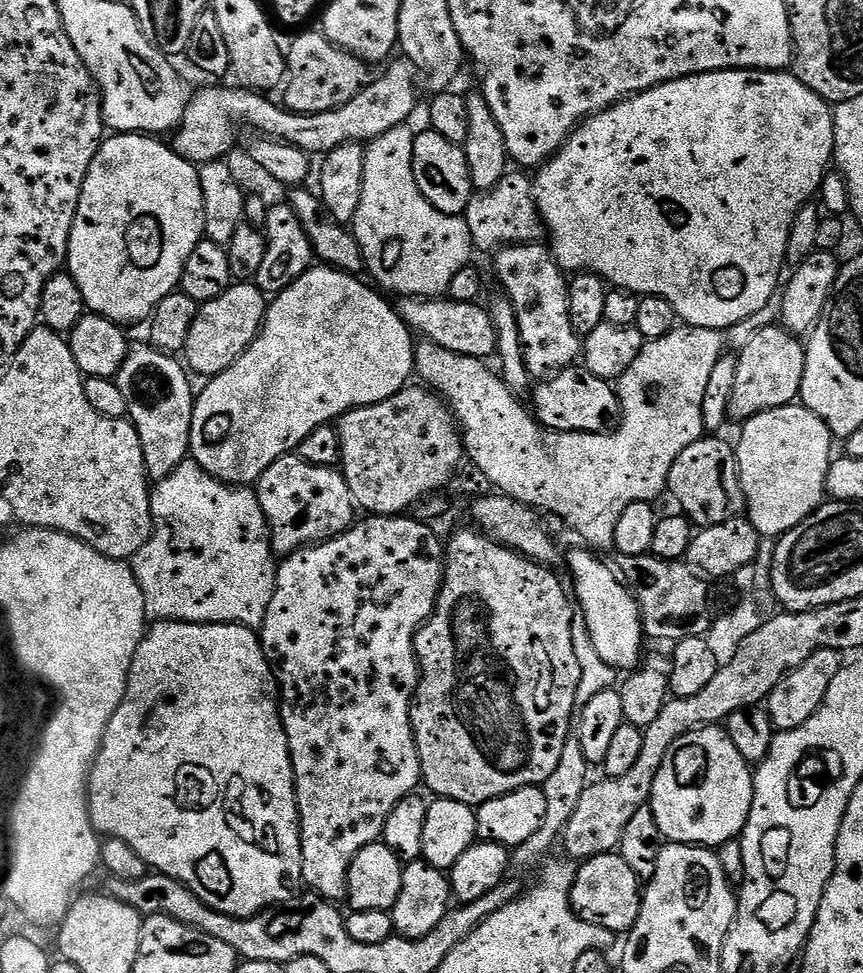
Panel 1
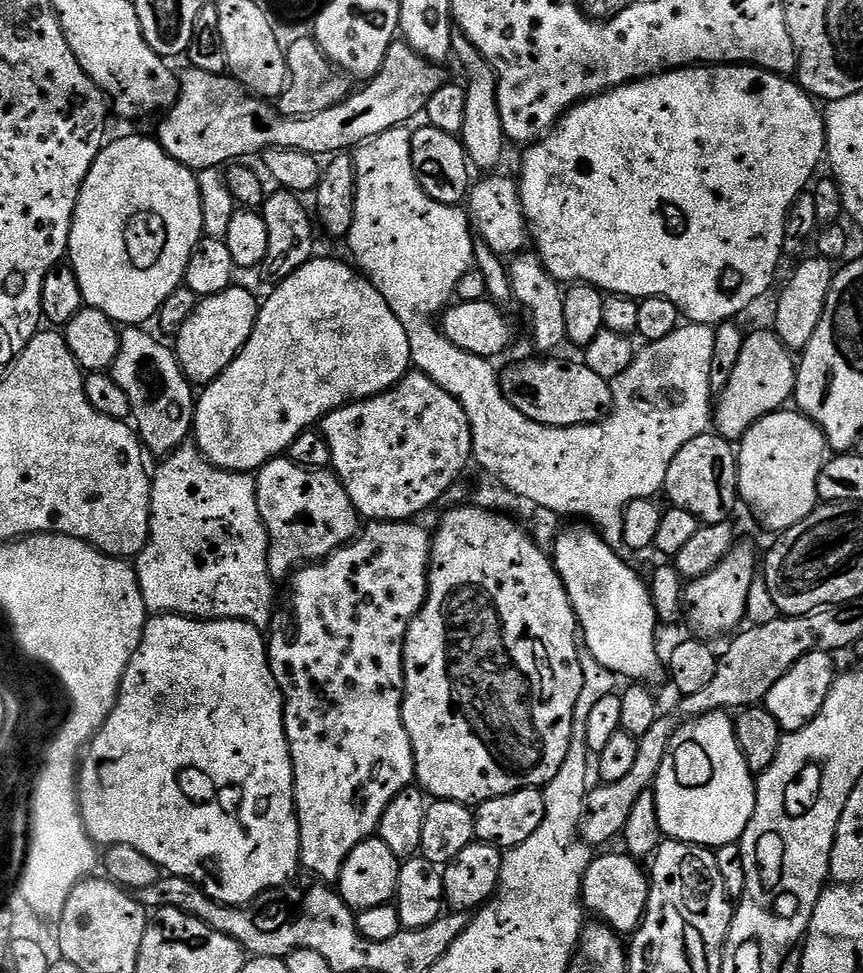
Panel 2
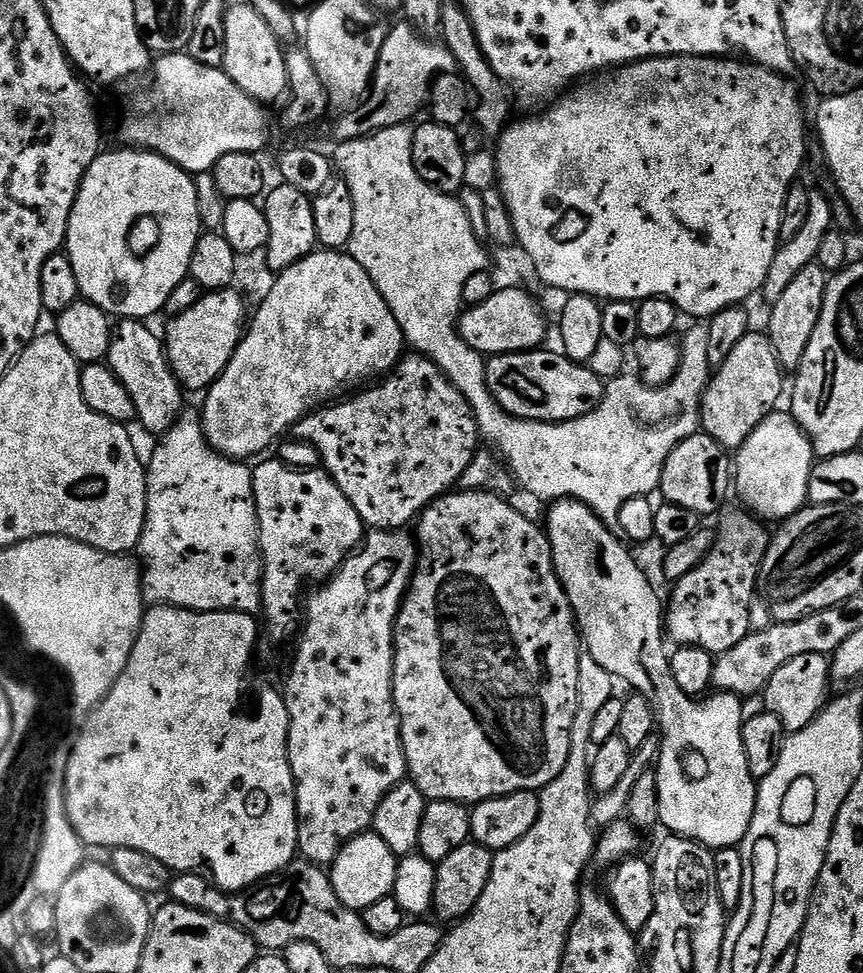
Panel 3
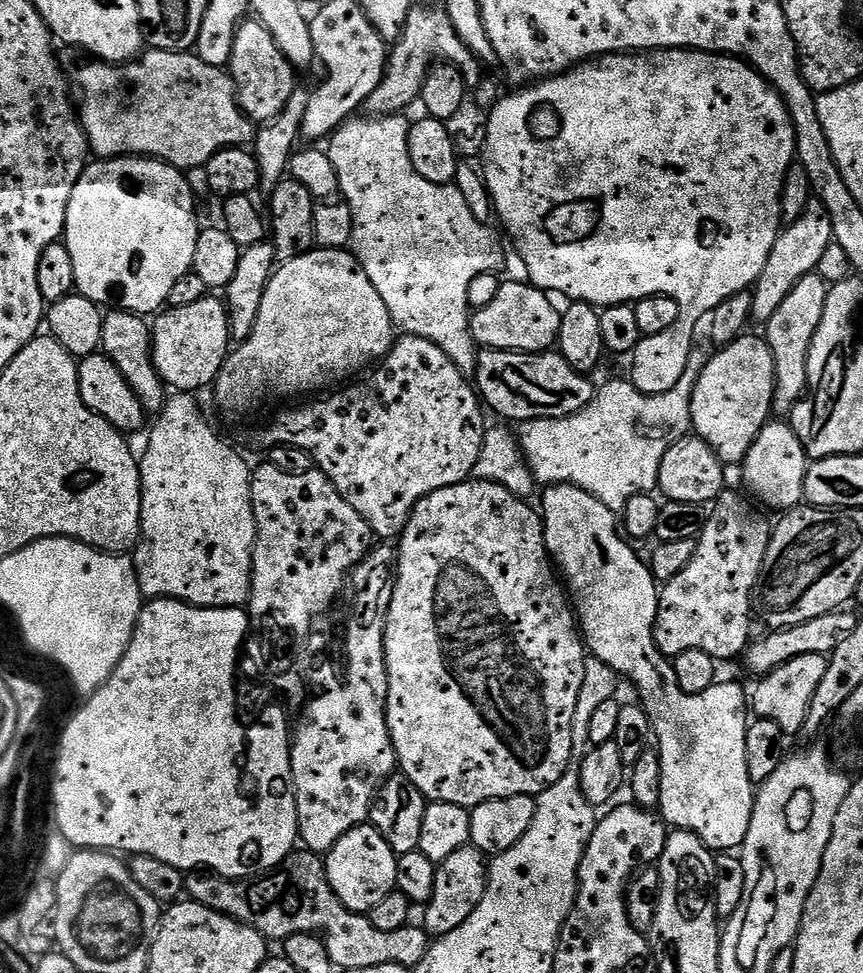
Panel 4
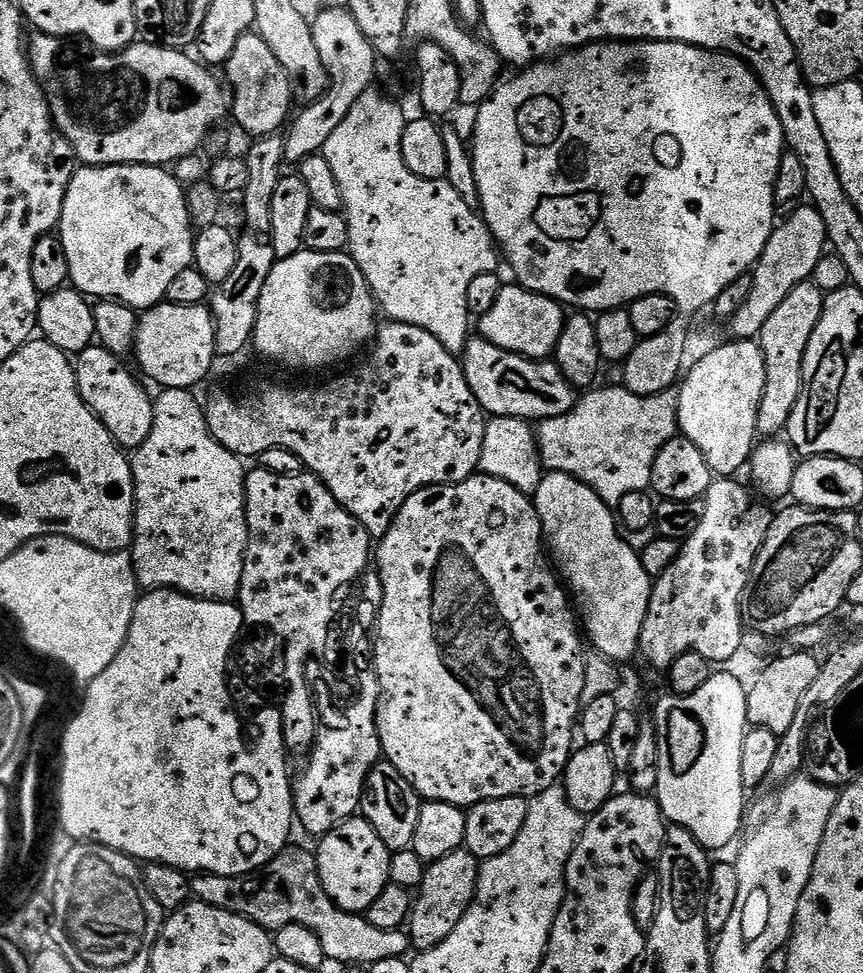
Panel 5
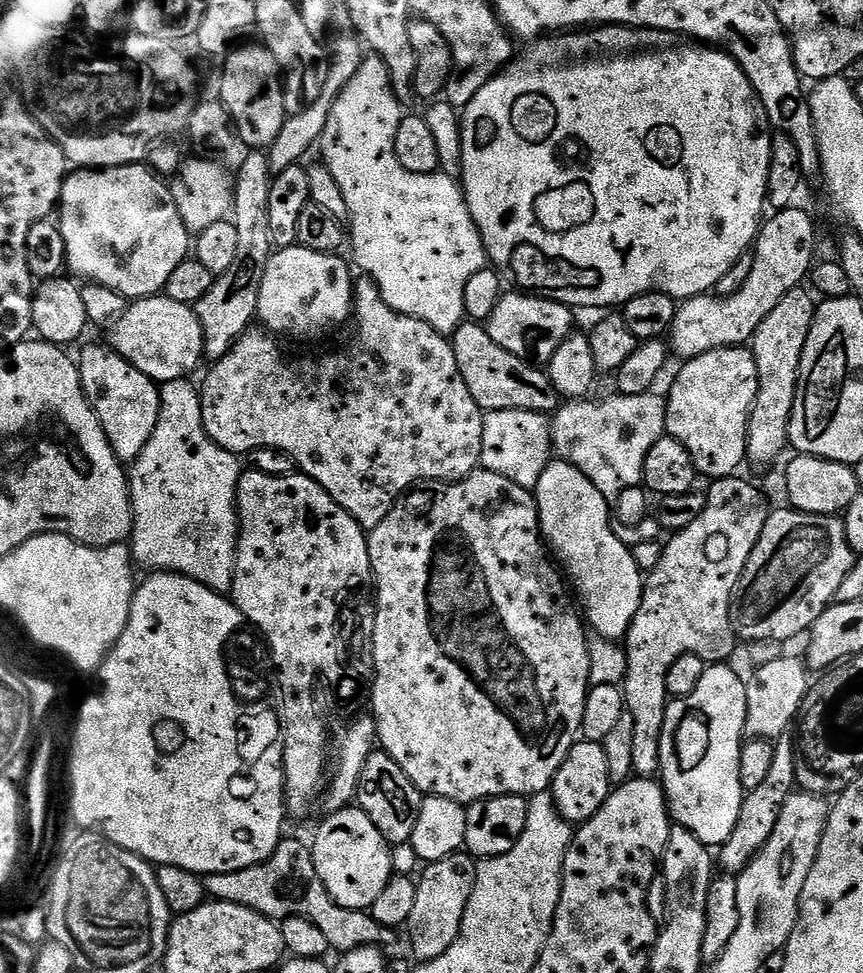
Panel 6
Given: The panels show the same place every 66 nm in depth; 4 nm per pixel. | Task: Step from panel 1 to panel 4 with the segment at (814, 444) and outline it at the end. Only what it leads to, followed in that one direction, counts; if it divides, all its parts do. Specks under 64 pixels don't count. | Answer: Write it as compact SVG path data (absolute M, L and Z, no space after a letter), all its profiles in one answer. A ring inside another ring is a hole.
M771 421L755 439L741 467L749 490L766 505L784 512L803 501L808 455L789 423Z

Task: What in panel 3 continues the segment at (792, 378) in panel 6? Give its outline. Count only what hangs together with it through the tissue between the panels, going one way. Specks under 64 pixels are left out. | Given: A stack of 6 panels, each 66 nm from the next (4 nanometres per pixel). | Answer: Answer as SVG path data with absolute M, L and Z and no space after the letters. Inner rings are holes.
M807 264L802 270L798 270L798 274L794 274L794 282L786 286L782 298L771 301L772 313L768 316L766 335L774 346L774 354L781 369L795 370L800 367L806 346L810 346L814 326L818 326L818 318L822 314L822 302L826 298L829 279L830 273L821 264Z

